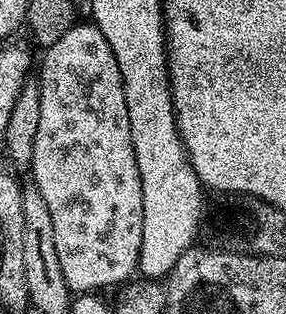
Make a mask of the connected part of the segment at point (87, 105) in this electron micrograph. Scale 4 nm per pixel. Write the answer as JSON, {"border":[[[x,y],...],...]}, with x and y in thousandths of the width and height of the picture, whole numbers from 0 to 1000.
{"border":[[[266,70],[213,131],[147,166],[150,217],[129,242],[143,283],[143,376],[101,535],[101,554],[122,567],[112,570],[115,592],[171,650],[199,831],[213,831],[227,908],[255,933],[346,933],[357,914],[441,904],[476,873],[500,701],[493,551],[479,538],[451,411],[451,334],[437,334],[423,220],[409,220],[409,182],[395,182],[395,156],[381,131],[367,131],[367,105],[353,105],[329,70],[301,70]]]}

